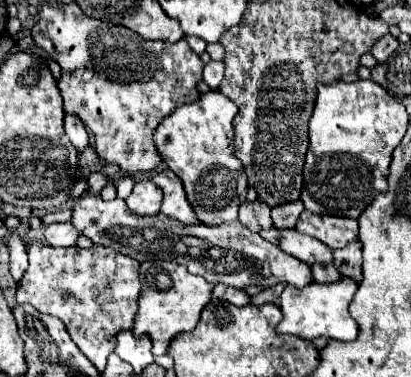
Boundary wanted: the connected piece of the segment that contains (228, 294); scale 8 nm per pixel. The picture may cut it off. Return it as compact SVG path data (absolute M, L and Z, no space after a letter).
M220 283L220 285L214 287L214 297L216 299L224 299L228 303L234 303L238 307L244 307L244 305L250 303L250 295L246 291L230 287L230 285L224 285L224 283Z

